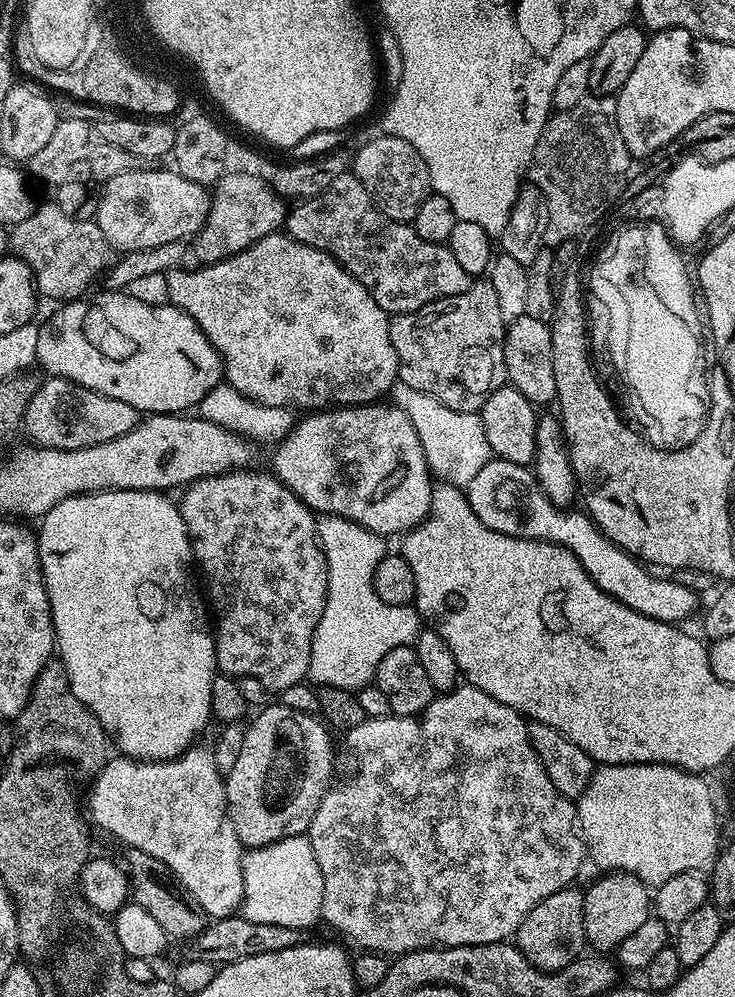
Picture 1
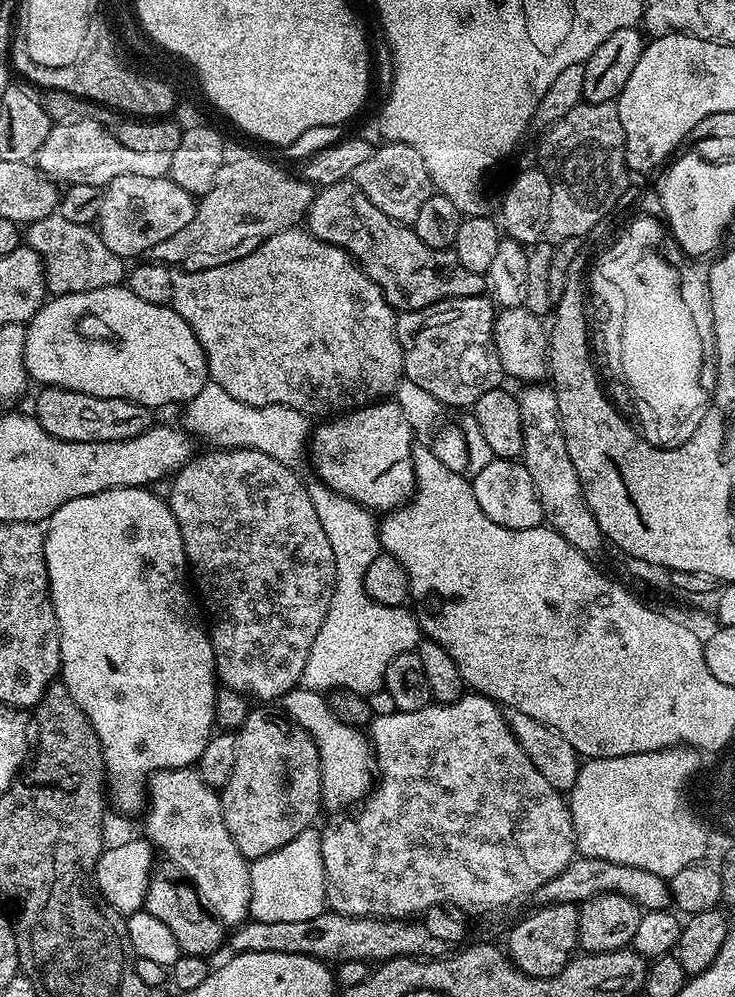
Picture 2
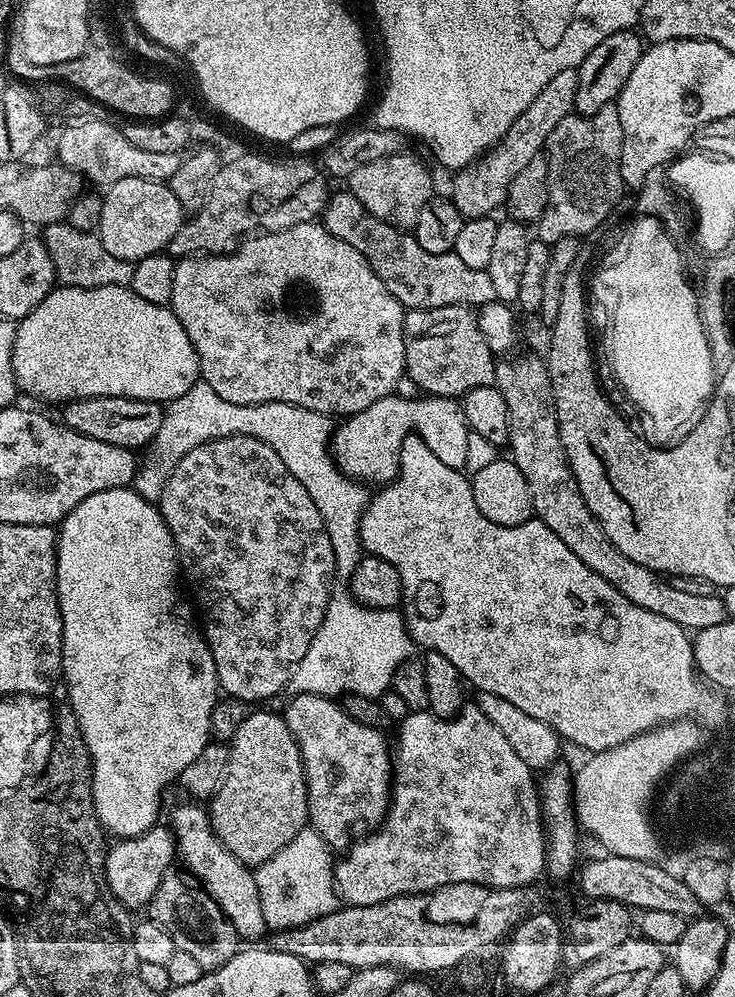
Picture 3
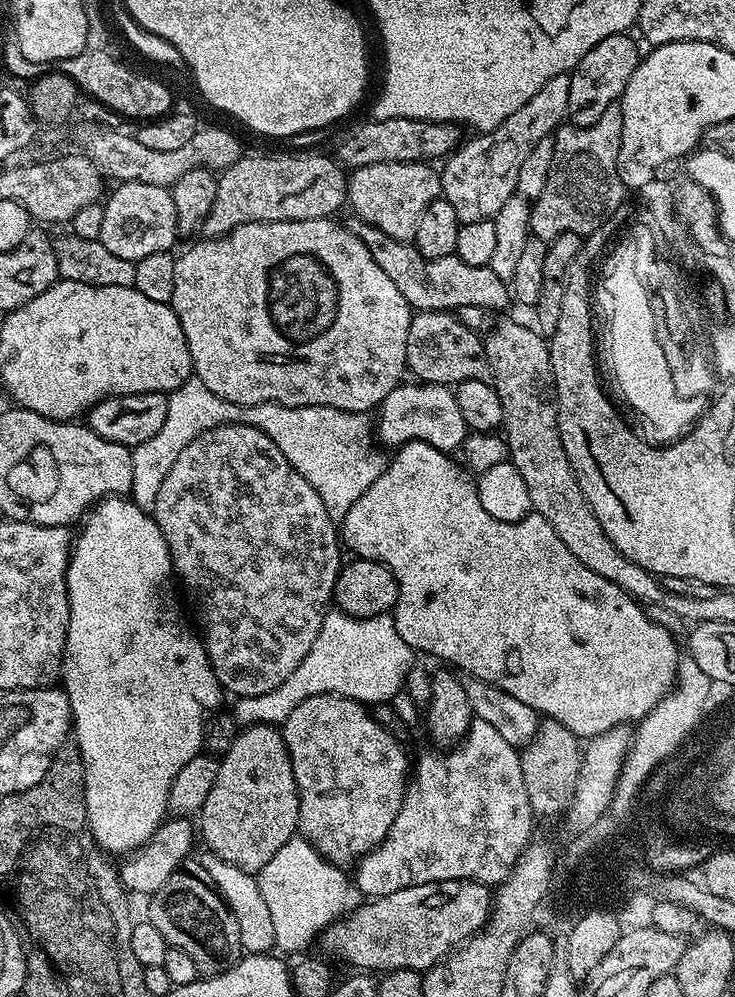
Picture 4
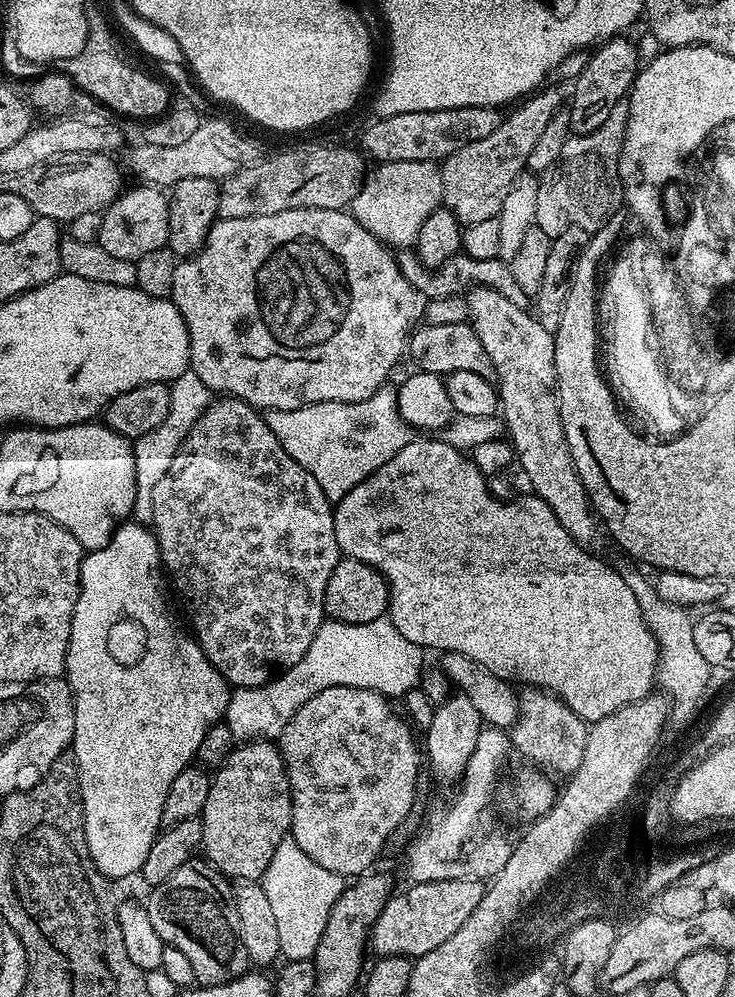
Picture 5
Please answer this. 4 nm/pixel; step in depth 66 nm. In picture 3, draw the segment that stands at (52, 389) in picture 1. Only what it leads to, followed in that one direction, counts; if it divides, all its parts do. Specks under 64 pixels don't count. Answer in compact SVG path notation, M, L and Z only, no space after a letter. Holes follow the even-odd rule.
M92 396L88 400L70 400L63 405L64 427L74 430L83 436L98 438L98 442L110 442L110 446L122 446L140 450L140 447L151 445L153 438L158 434L158 426L162 426L164 408L155 400L139 400L138 398L126 398L125 396Z

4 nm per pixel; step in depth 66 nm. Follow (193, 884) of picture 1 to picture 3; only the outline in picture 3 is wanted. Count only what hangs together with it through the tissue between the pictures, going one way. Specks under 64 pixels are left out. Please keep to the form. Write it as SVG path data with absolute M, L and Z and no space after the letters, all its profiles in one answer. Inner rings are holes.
M196 802L184 803L188 804L180 804L173 810L170 821L170 827L176 837L179 859L184 859L183 867L192 873L200 887L210 894L210 898L218 902L222 914L226 914L241 941L263 941L269 926L262 914L255 871L238 858L234 858L234 854L226 850L226 846L222 846L218 834L214 834L212 829L212 818L207 807Z

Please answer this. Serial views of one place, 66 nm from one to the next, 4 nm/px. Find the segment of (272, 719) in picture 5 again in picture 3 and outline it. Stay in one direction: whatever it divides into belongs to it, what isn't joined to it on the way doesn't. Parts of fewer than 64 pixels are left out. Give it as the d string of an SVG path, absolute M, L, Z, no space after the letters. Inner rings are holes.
M336 586L328 599L322 626L318 626L318 634L314 634L314 642L310 642L310 650L306 650L306 658L292 671L287 691L329 698L340 698L343 692L379 698L391 689L394 670L398 670L402 662L413 659L412 651L412 636L397 609L367 608L353 598L347 587Z

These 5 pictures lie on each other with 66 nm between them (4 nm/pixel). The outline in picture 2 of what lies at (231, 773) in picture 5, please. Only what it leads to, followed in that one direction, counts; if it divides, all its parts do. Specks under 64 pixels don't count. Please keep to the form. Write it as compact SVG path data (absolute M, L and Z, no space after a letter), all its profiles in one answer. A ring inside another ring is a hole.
M256 707L249 711L246 722L235 733L238 758L234 758L234 774L230 774L230 782L226 782L219 793L226 830L230 832L230 838L234 838L234 846L238 846L238 850L249 862L298 838L298 834L317 823L316 815L322 812L320 759L312 736L279 711L267 712L264 709L267 707Z

